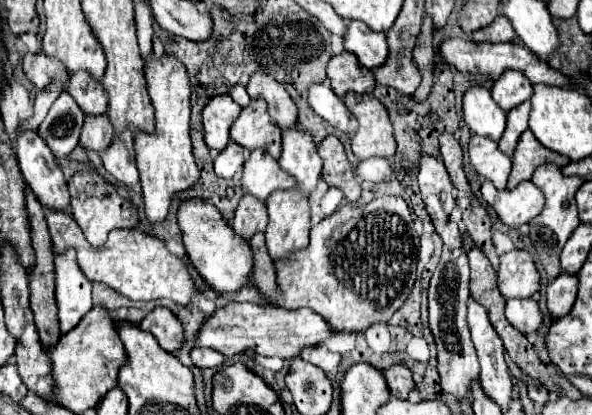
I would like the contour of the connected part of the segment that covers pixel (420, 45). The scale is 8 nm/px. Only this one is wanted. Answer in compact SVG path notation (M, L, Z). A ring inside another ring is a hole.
M429 16L423 18L423 26L417 38L417 44L413 48L413 60L421 72L421 84L417 92L413 94L415 100L425 100L433 86L433 44L431 44L431 34L433 34L433 20Z

